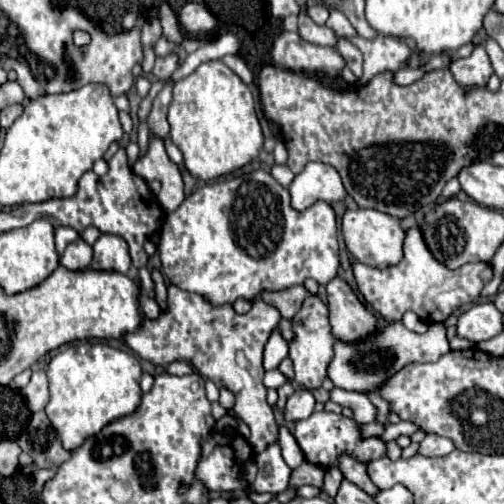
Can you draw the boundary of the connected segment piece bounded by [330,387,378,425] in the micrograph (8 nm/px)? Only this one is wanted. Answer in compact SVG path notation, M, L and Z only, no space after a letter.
M334 387L330 391L330 401L342 405L342 407L350 407L354 411L354 419L364 425L364 423L372 423L378 417L378 409L376 405L372 405L372 401L364 395L364 393L354 393L354 391L346 391L346 389L338 389Z

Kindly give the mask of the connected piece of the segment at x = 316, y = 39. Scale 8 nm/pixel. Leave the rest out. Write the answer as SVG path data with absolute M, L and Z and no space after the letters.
M300 13L300 21L298 21L298 33L304 41L308 43L314 43L314 45L328 45L328 47L334 47L336 43L336 35L334 31L330 31L328 27L324 25L316 25L308 13Z

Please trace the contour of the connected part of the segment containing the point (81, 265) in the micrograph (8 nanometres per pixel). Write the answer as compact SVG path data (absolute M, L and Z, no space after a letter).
M78 239L66 247L60 263L70 271L86 271L92 263L92 247Z

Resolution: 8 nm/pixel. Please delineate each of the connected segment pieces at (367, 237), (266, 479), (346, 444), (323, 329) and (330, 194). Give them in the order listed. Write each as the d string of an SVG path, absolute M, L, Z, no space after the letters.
M376 209L346 211L342 217L342 235L352 257L356 261L362 261L364 265L370 265L372 269L388 269L390 265L398 265L398 261L402 261L402 245L406 233L396 217L390 217Z
M270 443L262 453L256 455L254 461L258 465L258 475L254 479L256 493L274 493L274 495L278 495L288 487L292 469L282 459L278 443Z
M314 411L308 419L302 419L296 423L294 439L300 445L306 461L322 469L336 467L338 457L342 453L350 453L350 457L358 457L358 461L362 461L364 465L368 465L378 457L386 457L386 441L382 441L380 437L362 437L360 425L354 419L344 417L342 413L338 415L328 411Z
M318 295L306 297L302 303L300 311L294 315L290 321L294 329L294 339L290 341L290 359L294 361L294 371L296 371L296 381L304 389L318 389L326 377L326 369L330 365L330 357L334 357L332 345L334 345L334 335L330 333L330 323L328 323L328 309L320 301Z
M308 163L304 171L298 173L292 181L290 195L292 207L302 211L314 205L316 201L342 201L346 197L346 189L342 185L342 179L338 177L338 171L332 165Z

